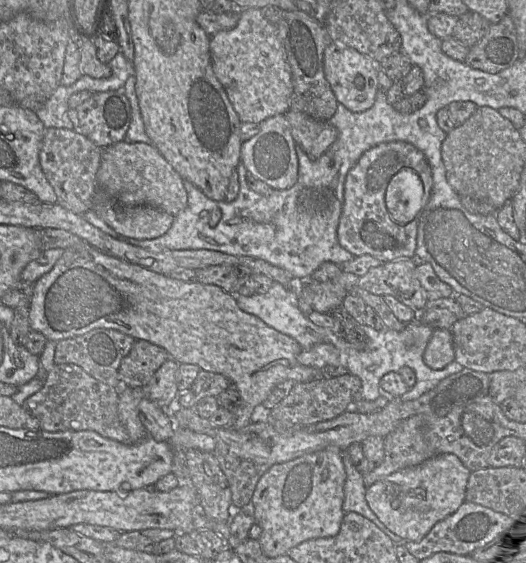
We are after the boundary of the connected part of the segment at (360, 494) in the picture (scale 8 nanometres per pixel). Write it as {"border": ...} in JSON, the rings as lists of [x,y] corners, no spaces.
{"border":[[[343,451],[343,463],[346,472],[342,505],[344,512],[356,512],[370,519],[382,529],[396,545],[404,545],[410,542],[406,538],[402,538],[392,532],[371,510],[366,500],[367,487],[364,483],[364,475],[355,468],[347,451]]]}

